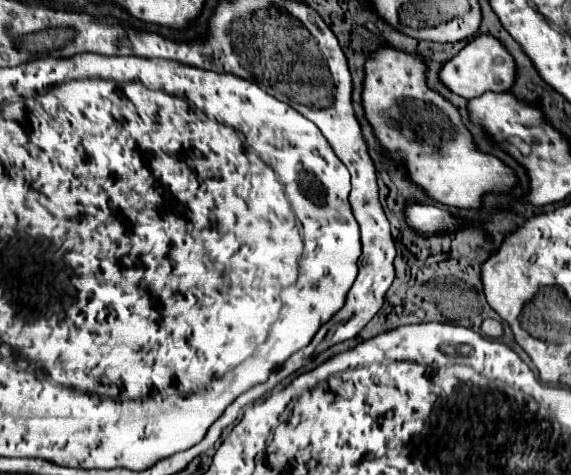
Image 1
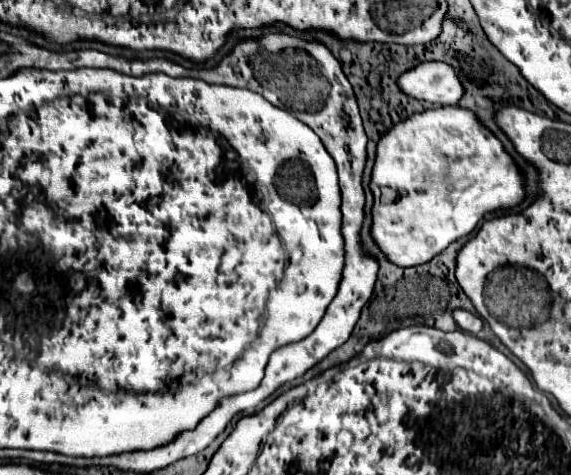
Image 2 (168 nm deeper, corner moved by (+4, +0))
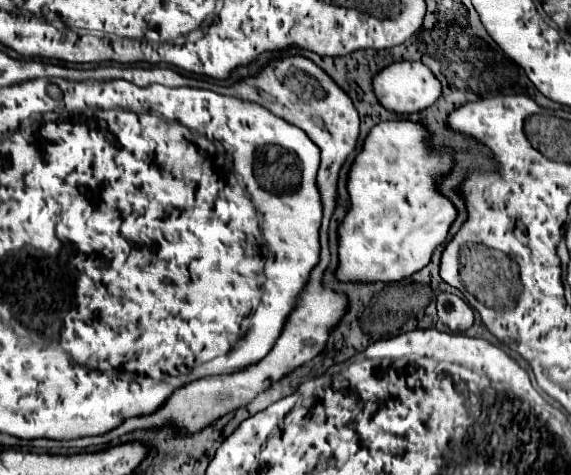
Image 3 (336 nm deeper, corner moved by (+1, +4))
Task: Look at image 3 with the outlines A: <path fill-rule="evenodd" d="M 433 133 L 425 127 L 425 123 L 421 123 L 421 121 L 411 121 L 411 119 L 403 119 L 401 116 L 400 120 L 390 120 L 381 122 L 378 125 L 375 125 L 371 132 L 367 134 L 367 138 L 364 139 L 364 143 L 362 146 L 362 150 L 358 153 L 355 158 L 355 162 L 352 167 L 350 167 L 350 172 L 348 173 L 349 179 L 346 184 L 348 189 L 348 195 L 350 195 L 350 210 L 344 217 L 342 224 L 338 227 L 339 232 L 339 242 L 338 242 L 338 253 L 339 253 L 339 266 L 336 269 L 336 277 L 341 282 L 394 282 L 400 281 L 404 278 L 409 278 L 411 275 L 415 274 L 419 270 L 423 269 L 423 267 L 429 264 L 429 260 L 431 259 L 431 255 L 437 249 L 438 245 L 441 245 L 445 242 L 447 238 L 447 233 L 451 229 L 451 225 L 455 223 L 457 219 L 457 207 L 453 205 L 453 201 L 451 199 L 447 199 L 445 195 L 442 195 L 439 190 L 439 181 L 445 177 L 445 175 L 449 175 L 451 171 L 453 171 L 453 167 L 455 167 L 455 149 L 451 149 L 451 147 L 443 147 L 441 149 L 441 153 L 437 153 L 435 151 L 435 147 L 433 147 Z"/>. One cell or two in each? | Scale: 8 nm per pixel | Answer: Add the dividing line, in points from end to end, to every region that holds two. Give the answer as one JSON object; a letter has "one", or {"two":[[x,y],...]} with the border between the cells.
{"A":"one"}

